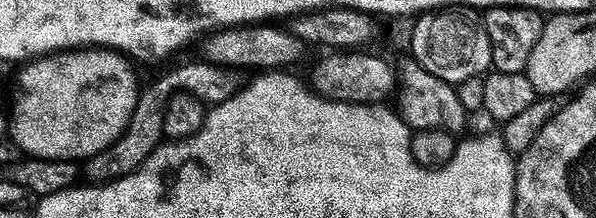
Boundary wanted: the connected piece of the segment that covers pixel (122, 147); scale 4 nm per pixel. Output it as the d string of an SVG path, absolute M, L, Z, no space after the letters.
M207 62L200 64L184 64L165 76L160 76L149 88L145 87L140 94L140 101L134 106L134 114L128 123L128 129L115 140L105 152L100 152L87 161L86 172L92 175L91 179L96 182L117 180L119 176L130 174L134 169L141 168L146 158L159 148L165 139L164 115L168 109L168 100L178 92L189 92L197 96L205 106L221 104L230 94L228 88L229 76L225 69Z

